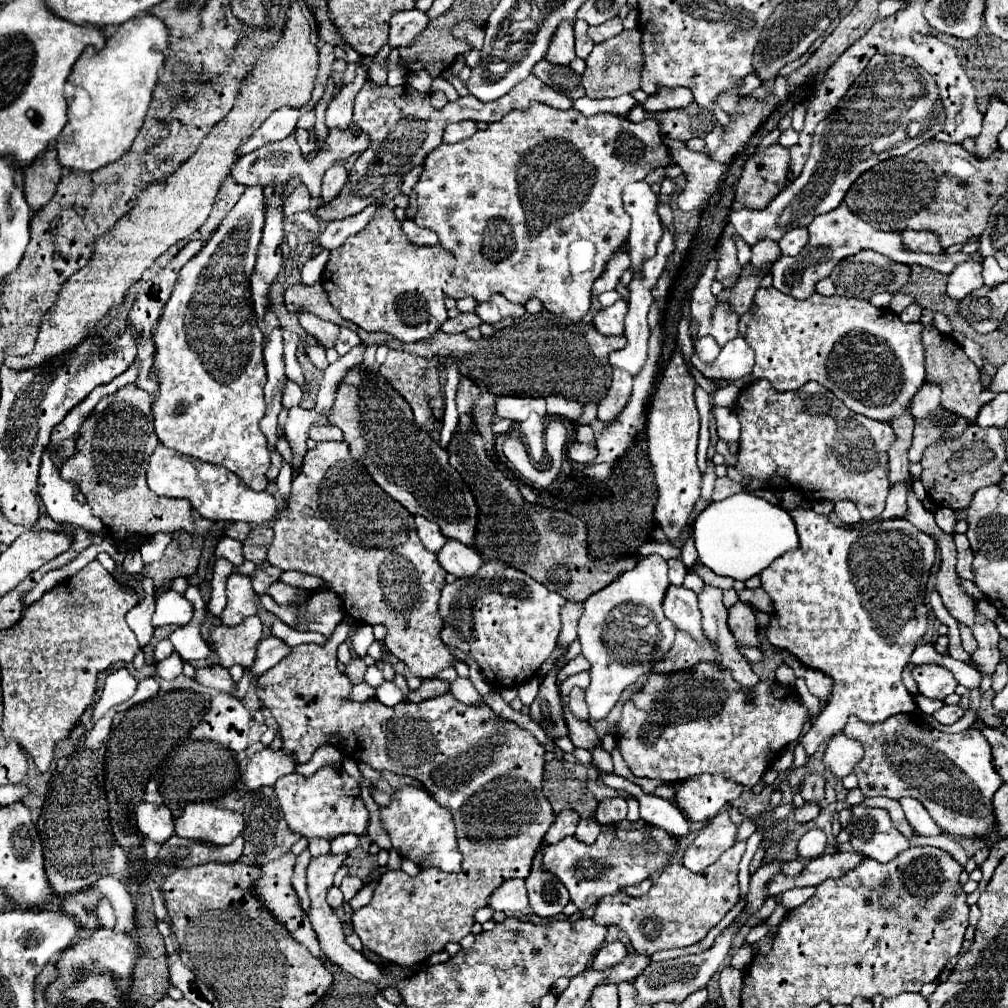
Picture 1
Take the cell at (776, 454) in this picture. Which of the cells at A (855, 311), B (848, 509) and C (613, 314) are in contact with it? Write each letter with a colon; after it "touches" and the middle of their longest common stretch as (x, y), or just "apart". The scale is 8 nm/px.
A: touches (830, 392)
B: touches (854, 504)
C: apart

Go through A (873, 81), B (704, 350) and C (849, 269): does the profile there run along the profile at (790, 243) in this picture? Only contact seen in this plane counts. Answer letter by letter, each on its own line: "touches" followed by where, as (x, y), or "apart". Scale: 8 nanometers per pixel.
A: touches (791, 228)
B: apart
C: apart

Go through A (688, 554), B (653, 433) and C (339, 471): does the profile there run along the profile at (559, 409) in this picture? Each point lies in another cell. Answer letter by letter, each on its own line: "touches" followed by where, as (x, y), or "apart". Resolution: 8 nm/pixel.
A: apart
B: apart
C: apart

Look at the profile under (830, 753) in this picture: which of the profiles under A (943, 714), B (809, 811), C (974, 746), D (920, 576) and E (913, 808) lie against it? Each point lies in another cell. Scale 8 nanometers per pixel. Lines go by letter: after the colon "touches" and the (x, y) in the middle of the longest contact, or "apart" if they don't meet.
A: apart
B: apart
C: touches (859, 743)
D: touches (831, 736)
E: apart

